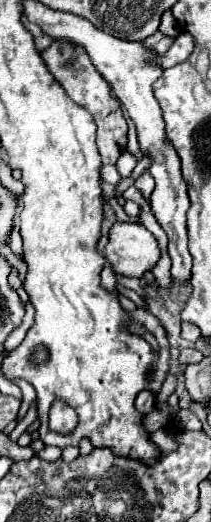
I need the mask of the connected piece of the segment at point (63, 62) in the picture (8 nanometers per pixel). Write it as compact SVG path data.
M55 39L53 45L47 47L41 53L41 57L43 57L47 69L51 71L51 75L65 89L65 93L95 117L95 123L97 123L97 147L99 147L99 155L101 155L103 165L115 163L119 159L119 155L121 155L121 149L127 145L127 121L123 117L119 101L111 93L111 85L95 69L95 65L91 63L91 57L87 55L87 51L81 45L75 45L75 43L67 41L67 39Z

